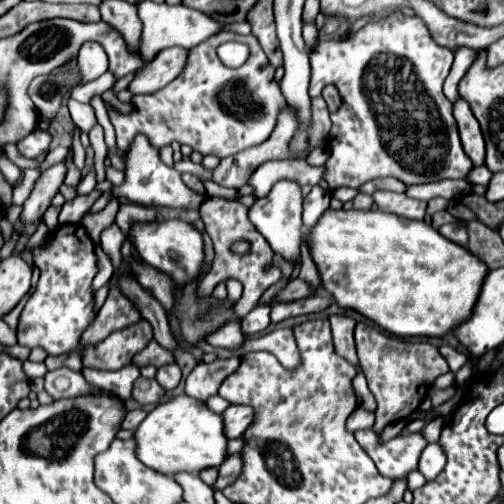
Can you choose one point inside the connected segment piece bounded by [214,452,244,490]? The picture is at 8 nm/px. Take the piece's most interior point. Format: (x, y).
(232, 467)

